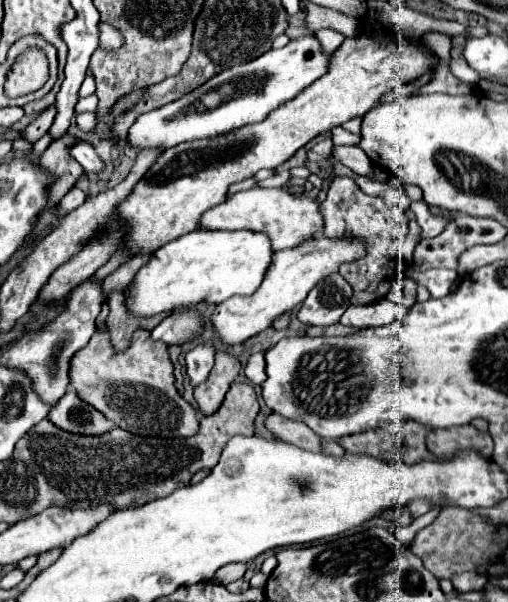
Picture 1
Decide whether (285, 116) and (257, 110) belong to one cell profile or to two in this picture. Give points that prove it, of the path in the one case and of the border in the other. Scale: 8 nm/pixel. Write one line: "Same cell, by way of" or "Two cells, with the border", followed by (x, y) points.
Two cells, with the border (226, 135), (232, 131), (237, 131), (240, 127), (260, 123), (272, 111), (279, 109), (288, 101), (294, 99), (302, 89), (310, 85)

